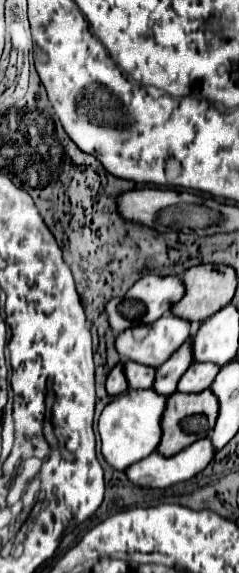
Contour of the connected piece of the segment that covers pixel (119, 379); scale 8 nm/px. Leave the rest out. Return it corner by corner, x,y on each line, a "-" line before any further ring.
115,366
107,378
107,394
109,396
119,396
127,390
127,380
125,380
125,374
123,374
123,368
121,366

